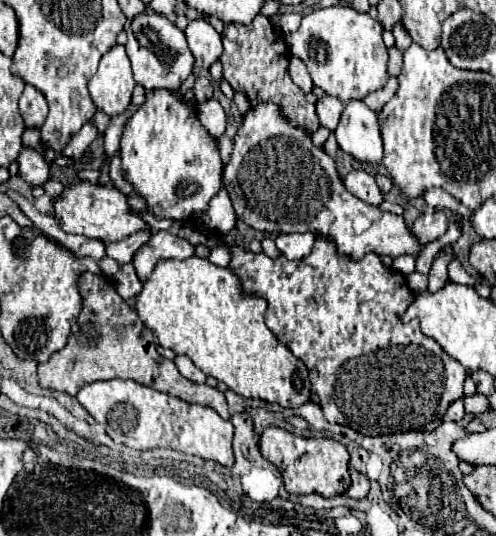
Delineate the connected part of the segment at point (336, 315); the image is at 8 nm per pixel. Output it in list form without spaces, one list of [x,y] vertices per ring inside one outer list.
[[[317,238],[315,246],[313,246],[313,252],[307,258],[303,258],[303,260],[287,260],[283,256],[271,260],[263,252],[261,254],[253,254],[253,252],[243,250],[239,246],[231,246],[231,250],[233,250],[233,258],[231,258],[229,268],[241,278],[243,290],[247,290],[247,294],[255,294],[255,296],[261,296],[261,298],[267,300],[267,304],[269,304],[269,308],[265,312],[267,328],[277,336],[277,340],[283,346],[287,346],[293,352],[295,358],[299,358],[307,366],[309,380],[311,380],[311,394],[319,398],[319,406],[321,406],[321,410],[323,410],[323,414],[325,414],[325,418],[329,422],[351,426],[353,430],[357,430],[361,434],[367,434],[367,436],[395,434],[395,432],[407,432],[407,430],[433,430],[435,426],[439,426],[439,422],[441,422],[443,414],[447,412],[447,408],[451,406],[451,402],[463,398],[463,382],[467,378],[467,370],[457,360],[453,360],[449,354],[445,354],[443,348],[433,338],[427,338],[419,330],[419,322],[417,320],[413,320],[409,324],[403,324],[397,318],[397,312],[403,312],[409,306],[411,290],[407,286],[405,276],[395,272],[393,268],[385,268],[377,254],[367,254],[367,258],[363,258],[361,262],[351,262],[347,258],[337,256],[335,254],[335,246],[327,238]]]

